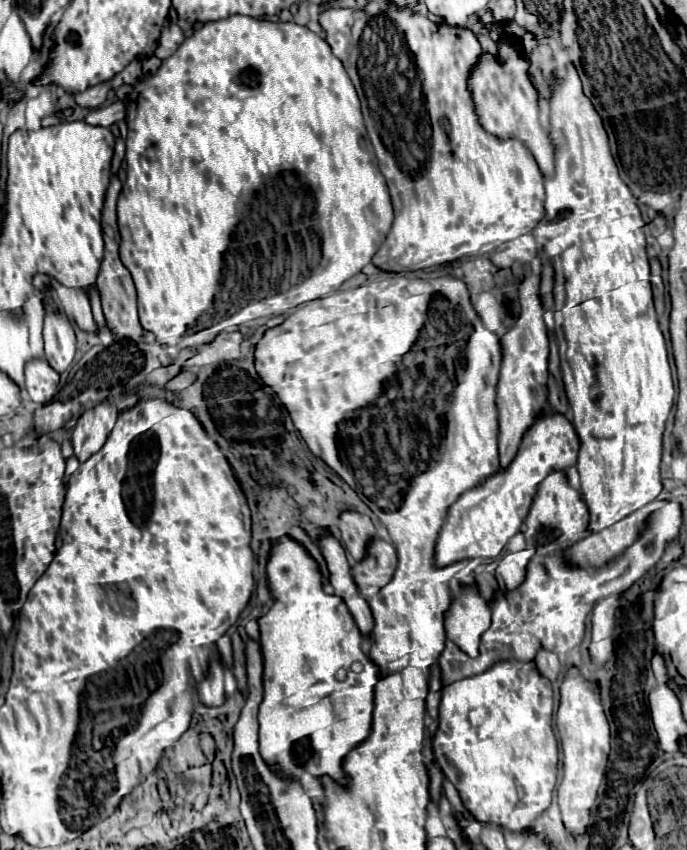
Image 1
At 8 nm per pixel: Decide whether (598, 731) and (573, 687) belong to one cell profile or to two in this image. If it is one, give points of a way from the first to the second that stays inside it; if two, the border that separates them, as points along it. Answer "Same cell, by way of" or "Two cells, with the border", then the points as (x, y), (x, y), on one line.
Same cell, by way of (597, 725)

